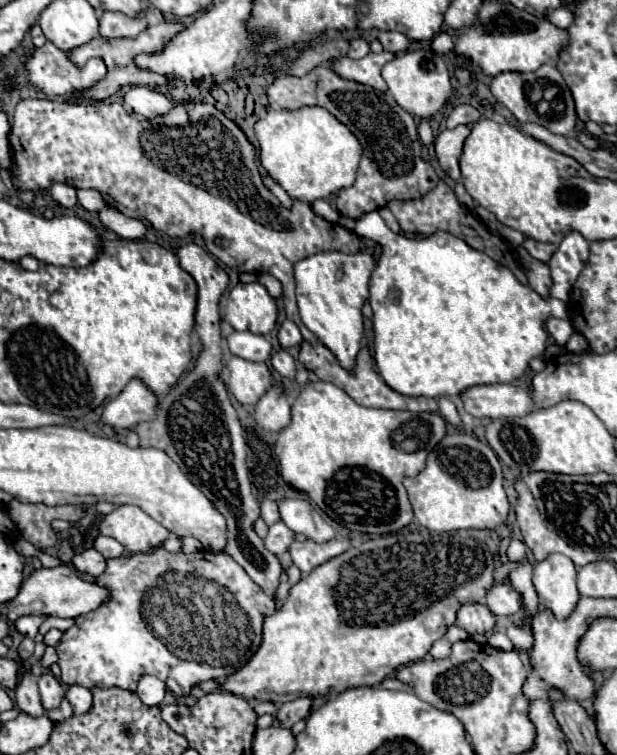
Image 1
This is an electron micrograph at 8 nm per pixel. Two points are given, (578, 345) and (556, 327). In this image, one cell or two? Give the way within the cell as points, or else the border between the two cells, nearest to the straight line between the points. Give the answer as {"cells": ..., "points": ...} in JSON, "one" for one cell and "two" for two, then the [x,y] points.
{"cells":"two","points":[[565,347],[565,345],[568,343],[568,340],[570,339],[570,336],[572,336],[574,332],[577,332]]}

